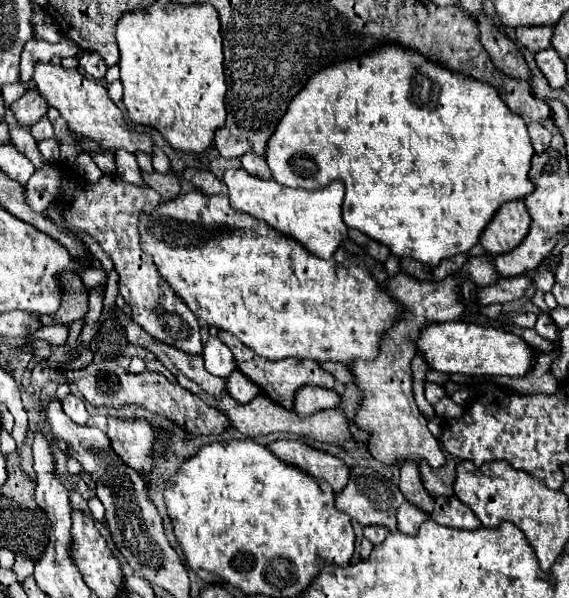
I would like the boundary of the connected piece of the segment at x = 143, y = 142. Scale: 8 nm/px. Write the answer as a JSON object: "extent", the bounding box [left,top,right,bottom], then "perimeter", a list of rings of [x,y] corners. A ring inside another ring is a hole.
{"extent":[32,61,152,153],"perimeter":[[[38,61],[34,65],[32,79],[36,83],[36,91],[48,101],[50,107],[60,111],[60,115],[66,119],[66,123],[72,131],[98,141],[100,145],[104,145],[104,149],[110,149],[110,151],[116,151],[122,147],[130,153],[134,153],[134,151],[150,153],[152,151],[150,135],[130,129],[128,123],[124,121],[122,111],[110,101],[106,89],[100,83],[96,83],[94,79],[88,79],[82,73],[78,73],[78,69],[64,69],[62,65]]]}

